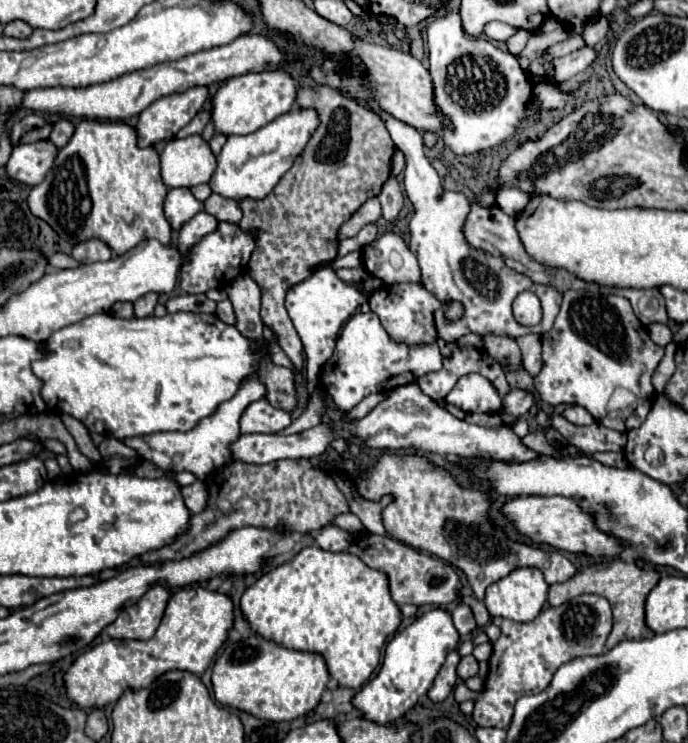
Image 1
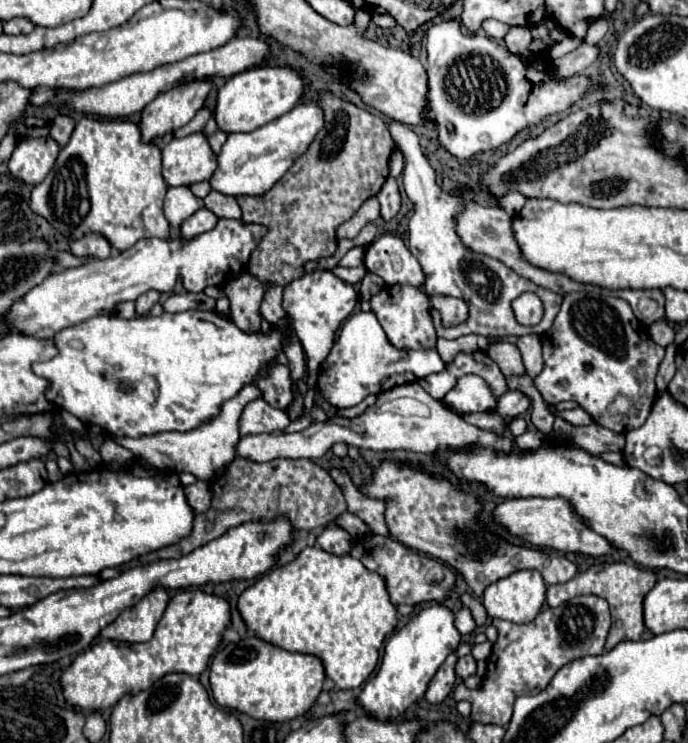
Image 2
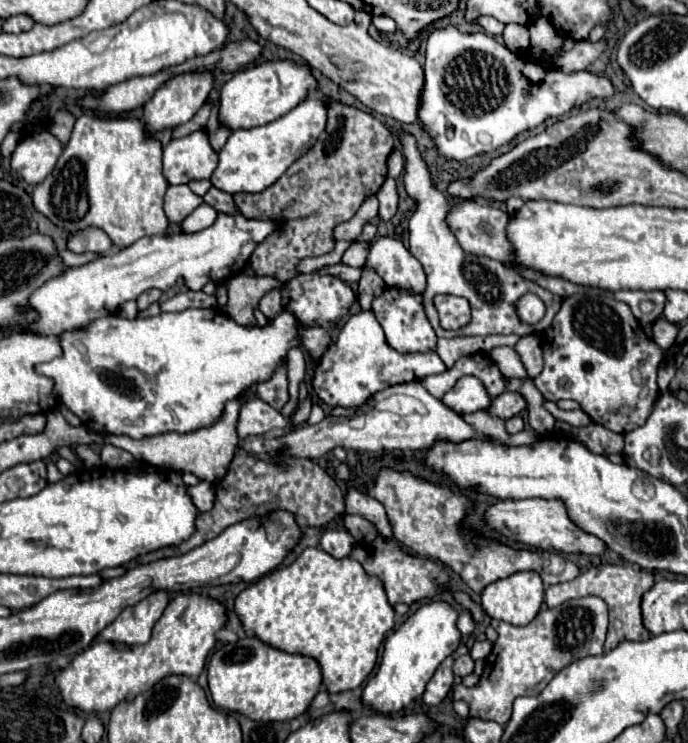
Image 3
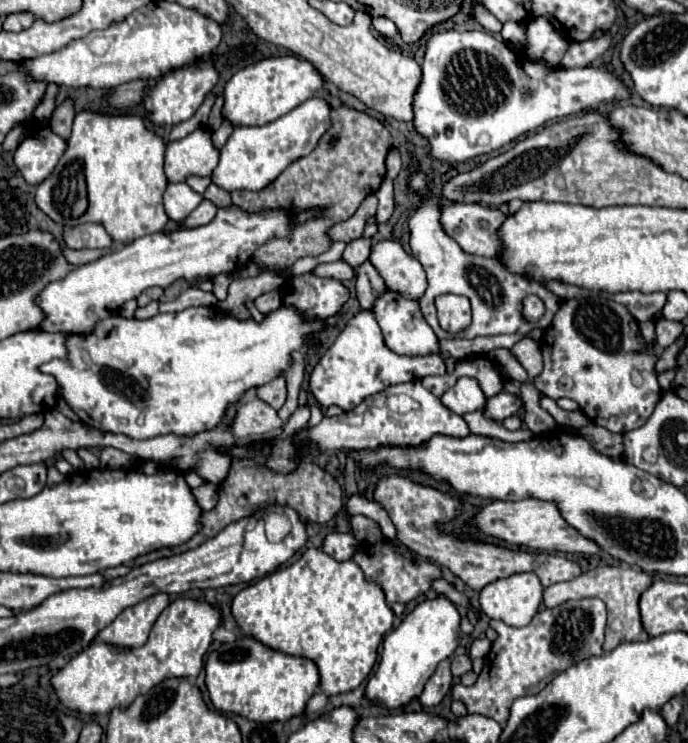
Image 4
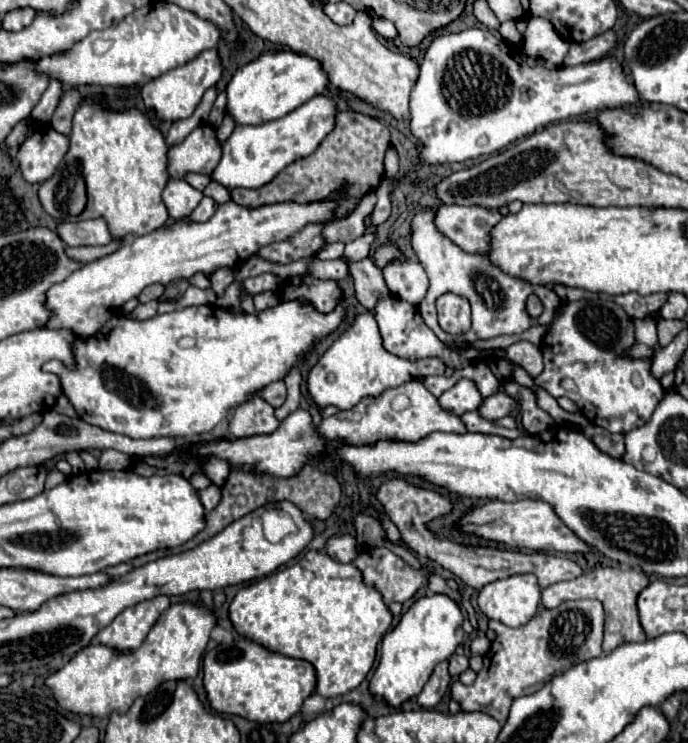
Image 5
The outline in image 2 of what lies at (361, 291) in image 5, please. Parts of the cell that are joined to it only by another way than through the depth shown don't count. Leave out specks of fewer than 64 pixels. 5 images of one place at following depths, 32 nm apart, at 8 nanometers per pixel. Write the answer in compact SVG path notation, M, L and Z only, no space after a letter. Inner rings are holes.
M366 272L366 276L360 282L360 304L370 310L370 298L376 292L380 292L380 288L384 288L384 280L380 280L380 276L372 272Z

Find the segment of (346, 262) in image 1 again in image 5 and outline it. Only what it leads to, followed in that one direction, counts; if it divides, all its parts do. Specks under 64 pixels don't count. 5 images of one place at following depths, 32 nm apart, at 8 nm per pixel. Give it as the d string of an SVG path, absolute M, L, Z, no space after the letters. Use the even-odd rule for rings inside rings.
M364 234L364 236L360 236L360 238L352 240L352 242L348 242L344 256L346 256L348 260L362 260L362 258L368 258L368 250L370 250L374 238L376 238L376 234Z

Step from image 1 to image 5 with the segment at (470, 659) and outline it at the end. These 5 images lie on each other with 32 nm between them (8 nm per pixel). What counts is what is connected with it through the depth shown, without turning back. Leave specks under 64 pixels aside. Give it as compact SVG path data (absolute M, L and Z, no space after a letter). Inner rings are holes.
M452 654L452 656L448 658L448 670L450 670L450 676L452 676L452 678L458 678L466 668L468 668L468 658L466 658L466 656Z

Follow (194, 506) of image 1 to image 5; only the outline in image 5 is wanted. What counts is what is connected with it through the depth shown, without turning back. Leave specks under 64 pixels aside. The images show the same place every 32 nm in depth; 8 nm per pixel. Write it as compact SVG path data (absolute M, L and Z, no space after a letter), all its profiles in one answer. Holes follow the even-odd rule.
M208 486L206 490L200 490L198 492L200 494L200 500L202 500L202 504L204 504L204 508L210 512L212 508L216 508L216 504L220 502L220 498L222 498L222 490L218 488L218 486Z

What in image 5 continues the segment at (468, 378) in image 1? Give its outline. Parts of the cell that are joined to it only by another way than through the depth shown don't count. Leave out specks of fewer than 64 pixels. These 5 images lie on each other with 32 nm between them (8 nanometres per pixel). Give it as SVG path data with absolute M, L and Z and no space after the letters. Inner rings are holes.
M462 378L454 388L450 388L438 398L438 404L446 412L452 412L454 416L462 416L464 412L478 410L478 406L482 404L482 396L472 380Z

